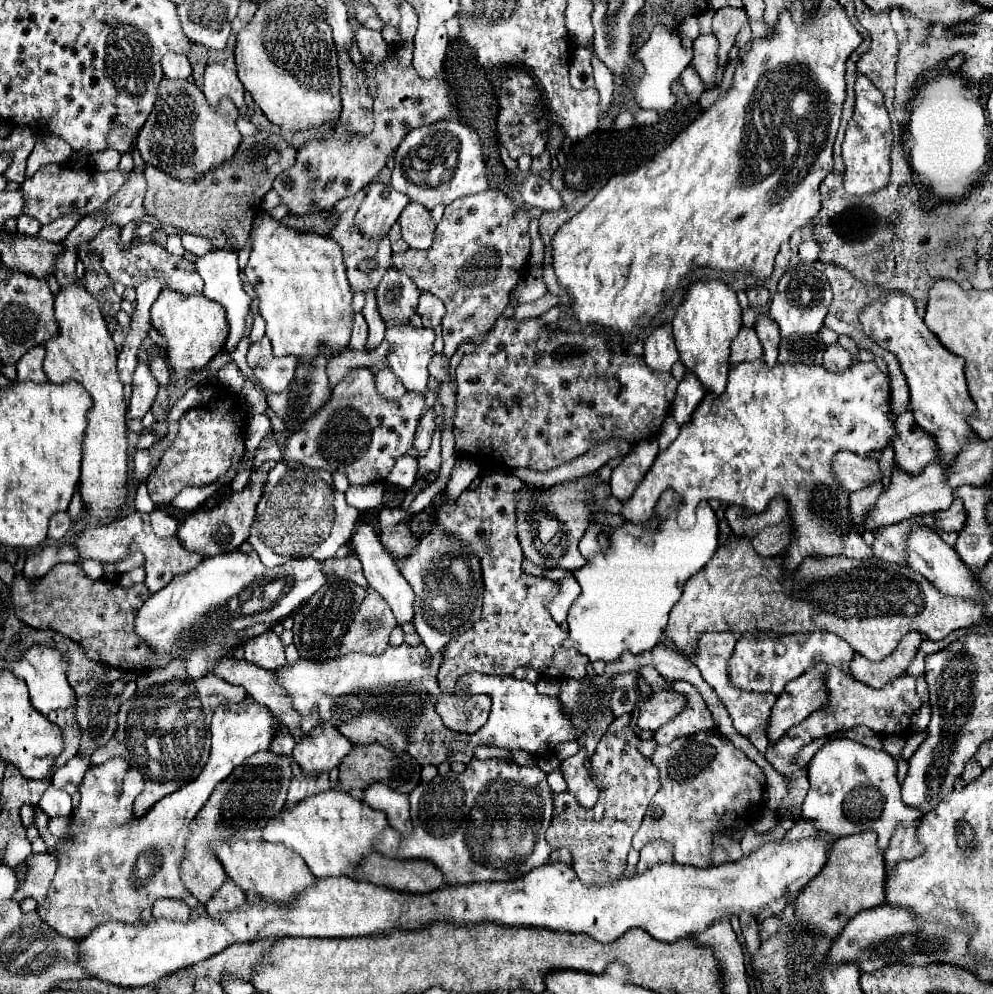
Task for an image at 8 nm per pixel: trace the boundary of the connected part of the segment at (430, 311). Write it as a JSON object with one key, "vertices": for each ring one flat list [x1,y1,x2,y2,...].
{"vertices":[[422,293,420,295,420,305,418,305,418,315,422,317,422,327,426,329,436,329,444,317,446,309,444,309,444,303,430,295,430,293]]}

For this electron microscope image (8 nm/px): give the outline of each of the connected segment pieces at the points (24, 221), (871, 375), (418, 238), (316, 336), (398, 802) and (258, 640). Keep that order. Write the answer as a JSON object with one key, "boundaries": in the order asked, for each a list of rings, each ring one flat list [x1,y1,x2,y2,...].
{"boundaries":[[[20,215,18,217,18,233,22,233,22,235,28,235,28,237,36,237,38,235,38,231,40,231,40,223,38,223,38,219,34,219,34,217,30,217,30,215]],[[756,359,756,361,750,361,750,363,742,363,738,367,732,367,730,369,730,375,728,375,728,385,726,385,726,391,718,397,714,395,706,395,704,401,698,405,698,409,694,411,692,415,692,421,686,423,680,431,680,435,674,439,674,443,660,451,652,469,646,473,646,477,642,479,642,483,638,485,638,489,634,491,634,495,624,501,622,505,622,517,630,523,648,523,650,519,654,519,656,515,656,505,658,505,658,499,660,495,666,491,666,489,674,489,678,491,680,487,684,485,690,485,696,481,696,485,710,485,710,491,714,493,714,497,710,499,718,499,722,503,728,503,728,505,738,505,742,507,744,511,748,513,762,513,768,503,774,499,774,495,782,495,788,503,788,515,792,519,792,537,790,537,790,547,784,551,784,569,788,573,792,573,800,563,802,559,806,557,832,557,832,555,842,555,844,551,844,539,854,531,854,525,852,525,852,517,850,517,850,505,848,505,848,497,850,493,846,493,836,475,832,473,832,459,838,451,846,449,846,451,860,451,862,455,870,455,874,451,882,451,890,441,894,439,894,427,892,427,892,421,890,421,890,385,888,385,888,375,884,375,876,363,854,363,848,371,844,371,842,375,834,375,832,371,826,371,822,365,776,365,772,369,766,367,766,363,762,363,762,359]],[[408,203,400,215,400,225,402,225,402,237,412,249,428,249,432,245,436,225,426,207]],[[264,215,258,225,252,229,252,253,244,275,248,283,254,285,256,295,260,297,260,315,266,321,266,335,272,341,272,353,276,357,294,355,300,363,312,361,322,353,320,347,326,345,330,355,336,355,348,349,352,333,352,293,344,271,342,249,330,237,316,233,298,233,280,225,276,219]],[[372,783,364,791,364,801,372,809,384,811,388,815,390,827,398,829,402,835,410,835,412,833,412,821,410,821,410,809,408,809,408,795,392,791,384,783]],[[266,631,254,639,248,639,244,643,244,653,246,653,244,655,246,661,268,671,276,671,286,663,284,645,280,643,280,637,274,631]]]}

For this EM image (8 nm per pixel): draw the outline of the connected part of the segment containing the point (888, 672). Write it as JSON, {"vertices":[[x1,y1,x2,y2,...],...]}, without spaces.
{"vertices":[[908,633,904,635,904,639,900,641,898,649,888,655,886,659,874,663,874,661,868,661,866,657,862,655,856,655,852,661,850,661,850,673,852,677,856,677,858,681,870,685,870,687,884,687,888,681,900,677,906,673,908,665,912,663,912,659,916,657,918,653,918,647,922,643,922,635,920,633]]}

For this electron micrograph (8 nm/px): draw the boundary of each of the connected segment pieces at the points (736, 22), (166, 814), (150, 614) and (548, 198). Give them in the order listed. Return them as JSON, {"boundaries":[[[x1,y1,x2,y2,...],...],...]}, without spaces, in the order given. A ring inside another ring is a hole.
{"boundaries":[[[722,7,714,13,712,19,712,33,720,41,720,65,728,63,728,51,734,45,736,33,742,29,742,23,746,23,746,11,734,9,734,7]],[[246,697,240,703,220,705,214,711,210,733,210,759,202,773,186,787,174,791,174,795,160,799,144,817,132,813,132,803,144,789,144,779,124,759,114,757,86,771,80,783,80,805,70,817,70,831,58,853,58,871,52,879,46,905,38,905,42,919,52,929,70,939,82,939,110,919,136,923,142,909,152,907,160,897,182,899,182,887,174,889,174,871,178,871,184,859,188,825,204,807,214,787,234,767,242,765,256,751,270,747,276,735,276,717,270,709]],[[232,551,206,557,198,567,186,575,174,577,164,589,152,593,144,601,136,615,134,631,156,655,184,659,188,675,200,679,202,675,212,673,210,669,216,661,230,653,232,647,244,643,242,639,230,643,224,633,242,633,260,623,274,625,292,615,292,611,308,601,324,583,326,575,322,563,310,557,290,559,280,567,266,567,256,551],[206,623,212,627,210,635,190,635,190,631]],[[536,175,528,177,526,181,522,181,520,191,528,207,540,207,542,211,556,211,564,207,560,195,542,177,536,177]]]}

